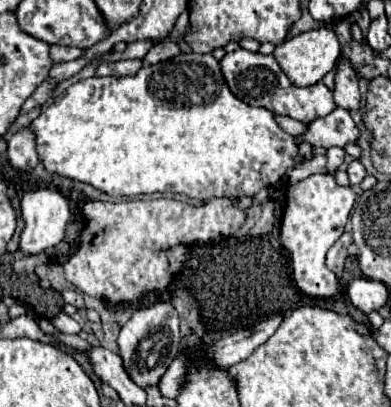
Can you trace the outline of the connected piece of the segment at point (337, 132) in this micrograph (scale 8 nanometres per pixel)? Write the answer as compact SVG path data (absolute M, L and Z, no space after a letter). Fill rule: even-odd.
M337 107L327 117L321 117L309 123L309 131L301 137L295 137L297 143L311 143L313 147L345 147L347 143L355 143L361 137L355 121L351 119L349 111Z

